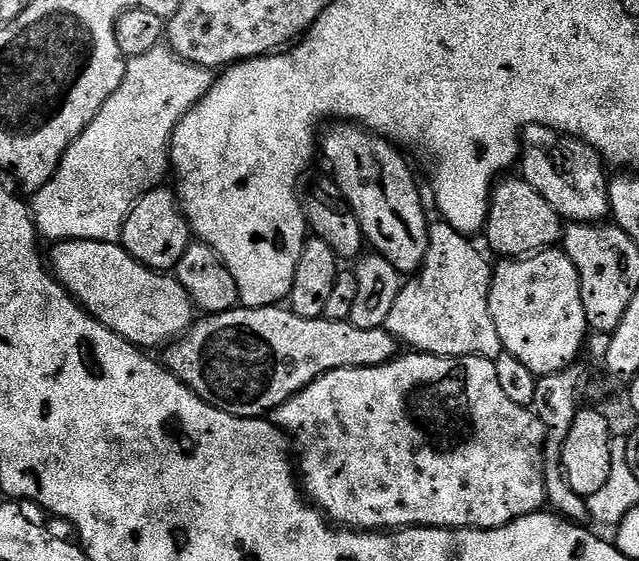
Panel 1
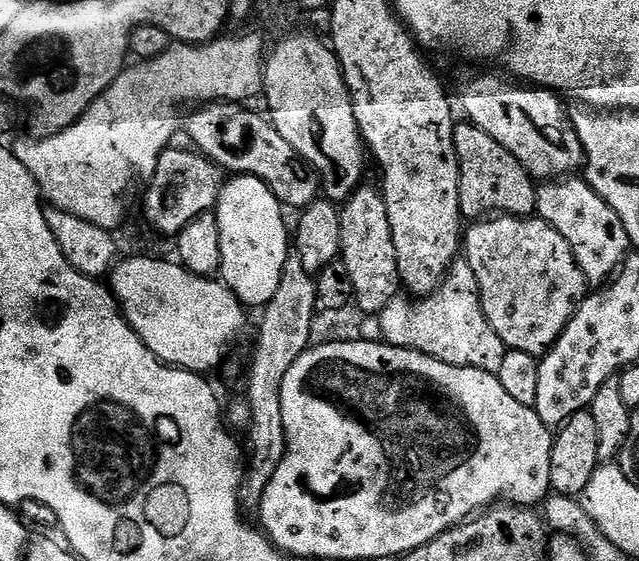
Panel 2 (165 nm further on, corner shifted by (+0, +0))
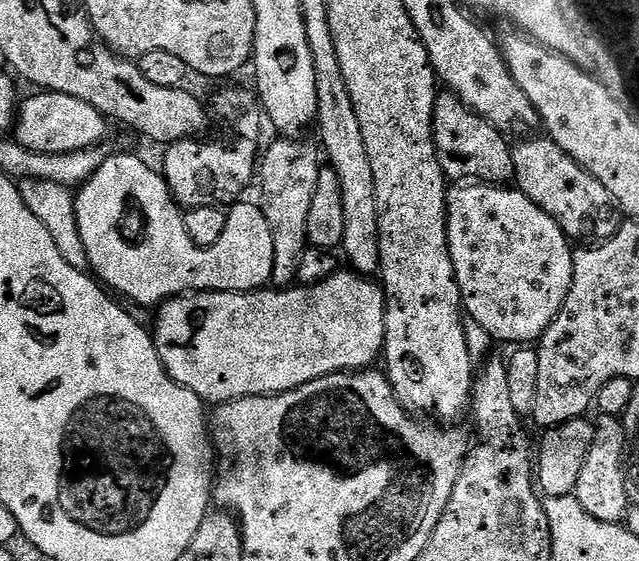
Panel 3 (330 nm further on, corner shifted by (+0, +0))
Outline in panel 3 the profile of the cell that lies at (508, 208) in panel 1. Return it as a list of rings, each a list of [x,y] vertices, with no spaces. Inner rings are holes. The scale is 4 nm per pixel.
[[[451,90],[441,91],[436,97],[432,137],[436,157],[449,181],[460,182],[471,178],[476,182],[504,186],[516,175],[512,161],[513,145],[508,144],[509,137],[464,105]]]

